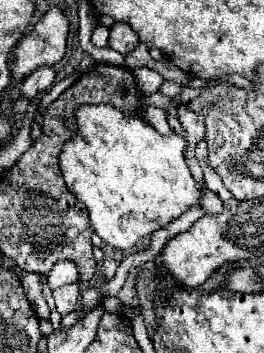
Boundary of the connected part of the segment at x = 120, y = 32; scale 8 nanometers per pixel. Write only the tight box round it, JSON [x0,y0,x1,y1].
[108,22,138,54]

